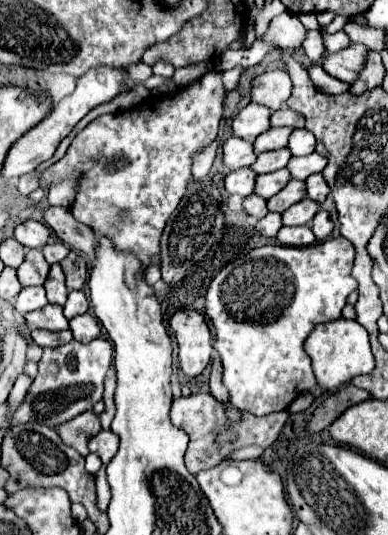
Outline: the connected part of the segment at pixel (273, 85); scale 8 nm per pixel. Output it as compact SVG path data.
M268 71L254 79L252 101L266 105L272 111L278 111L286 105L286 99L292 93L292 81L286 71Z

